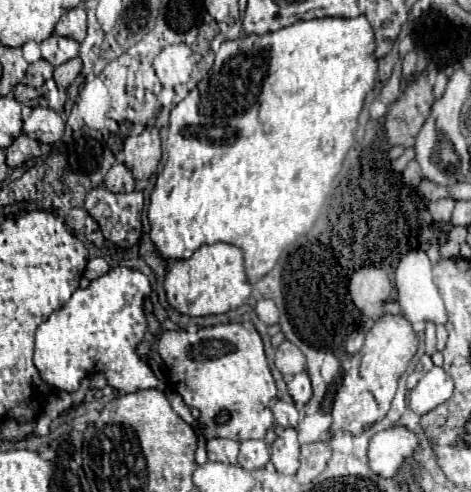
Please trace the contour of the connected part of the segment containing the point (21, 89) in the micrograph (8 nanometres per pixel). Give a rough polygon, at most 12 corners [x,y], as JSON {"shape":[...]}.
{"shape":[[26,84],[14,88],[14,98],[20,104],[40,104],[40,94]]}

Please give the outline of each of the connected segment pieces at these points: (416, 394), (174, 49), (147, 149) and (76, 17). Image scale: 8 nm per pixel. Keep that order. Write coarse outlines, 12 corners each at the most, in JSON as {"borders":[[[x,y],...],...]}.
{"borders":[[[434,366],[410,392],[422,416],[452,396],[452,378]],[[186,44],[166,46],[154,58],[164,88],[190,78],[196,54]],[[158,128],[124,142],[136,180],[150,178],[162,156]],[[86,10],[64,12],[54,32],[82,42],[86,38]]]}

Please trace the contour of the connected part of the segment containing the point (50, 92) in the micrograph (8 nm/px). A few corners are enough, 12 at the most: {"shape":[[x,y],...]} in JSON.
{"shape":[[53,78],[43,86],[50,108],[62,112],[66,93],[61,92]]}

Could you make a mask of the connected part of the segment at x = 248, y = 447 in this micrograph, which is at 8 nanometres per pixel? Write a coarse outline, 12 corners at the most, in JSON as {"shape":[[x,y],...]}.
{"shape":[[264,440],[240,444],[238,464],[256,470],[270,462],[270,448]]}

